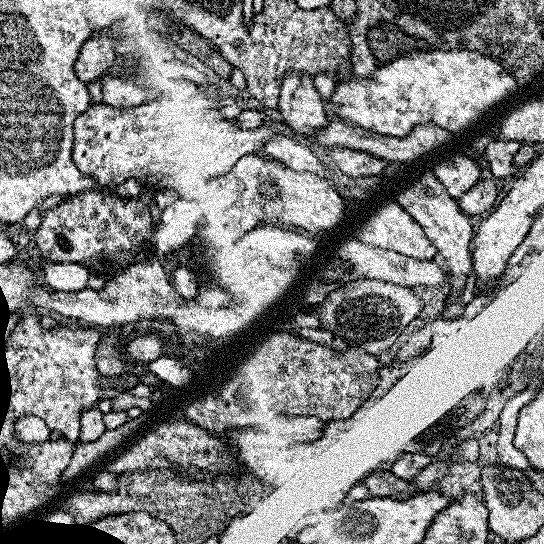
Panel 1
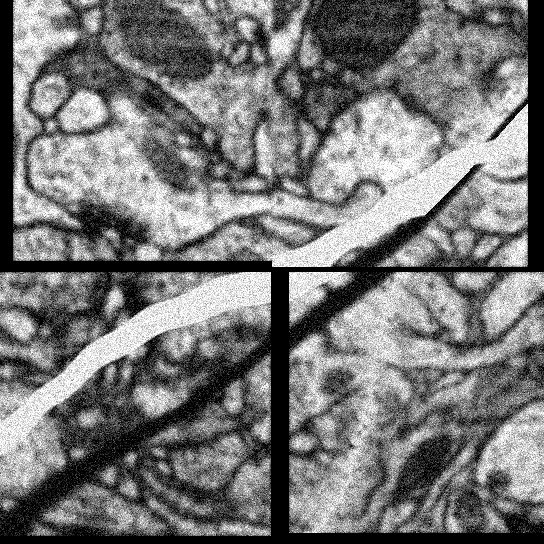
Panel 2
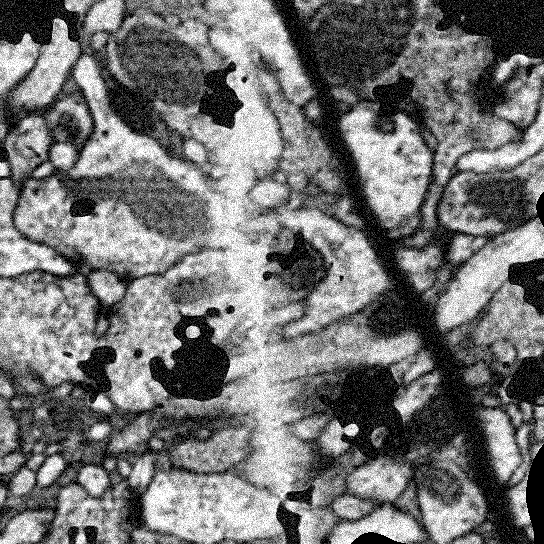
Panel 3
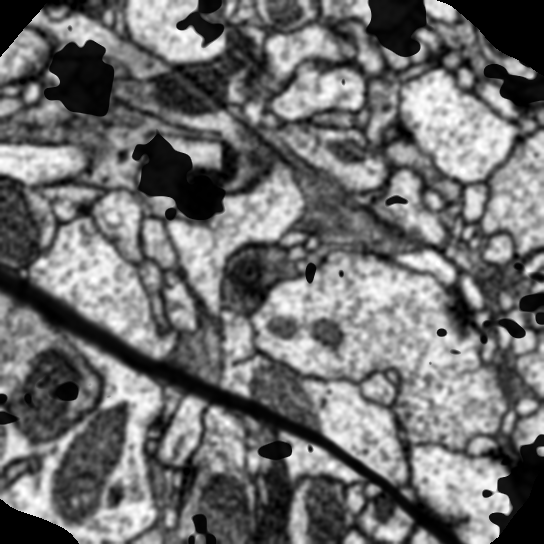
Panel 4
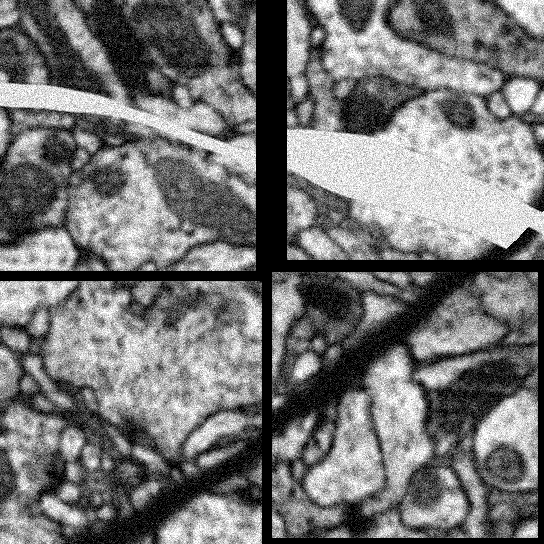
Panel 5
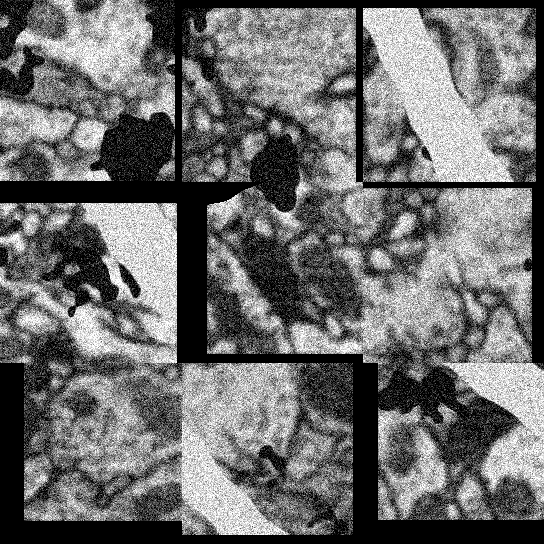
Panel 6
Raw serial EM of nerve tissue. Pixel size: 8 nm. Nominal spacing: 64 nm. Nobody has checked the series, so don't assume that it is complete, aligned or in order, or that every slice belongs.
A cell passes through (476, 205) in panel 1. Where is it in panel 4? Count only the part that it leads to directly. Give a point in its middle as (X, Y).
(118, 214)

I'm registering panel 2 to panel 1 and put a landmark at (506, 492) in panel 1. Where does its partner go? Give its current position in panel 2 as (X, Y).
(470, 527)

